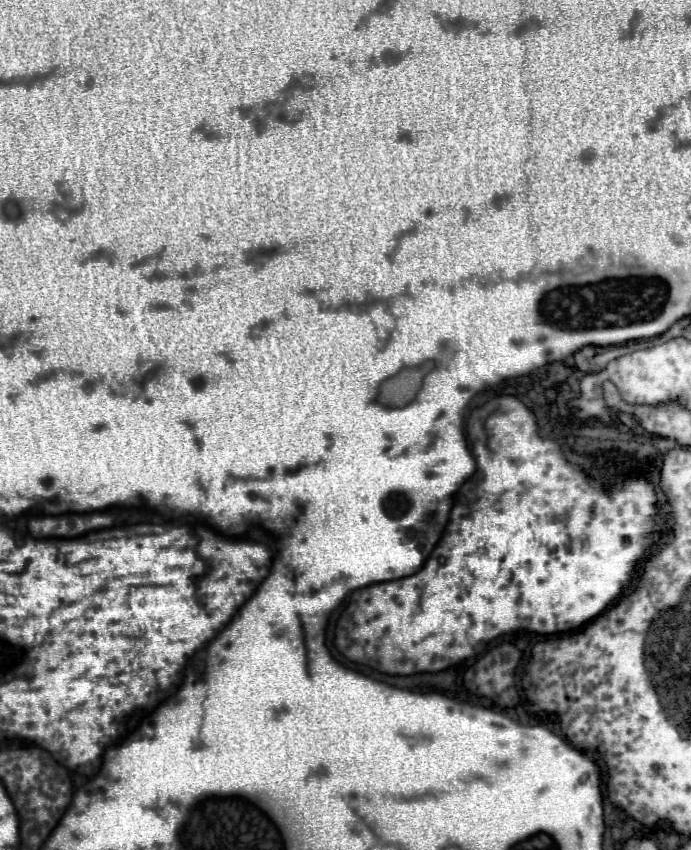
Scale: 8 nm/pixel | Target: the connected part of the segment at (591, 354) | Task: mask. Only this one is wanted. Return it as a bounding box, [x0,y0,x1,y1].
[574,347,612,373]

